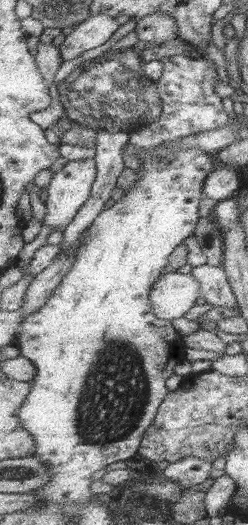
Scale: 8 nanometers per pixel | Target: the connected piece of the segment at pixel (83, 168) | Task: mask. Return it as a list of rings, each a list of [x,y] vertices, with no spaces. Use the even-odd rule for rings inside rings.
[[[85,158],[77,161],[68,161],[61,171],[54,174],[52,182],[45,191],[46,218],[42,223],[54,227],[54,231],[64,232],[66,227],[80,212],[82,205],[90,198],[92,187],[97,179],[97,162],[95,158]]]

